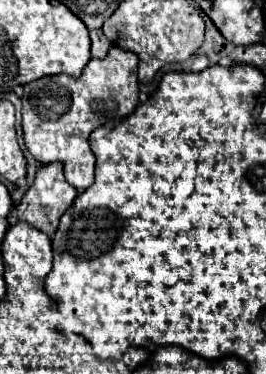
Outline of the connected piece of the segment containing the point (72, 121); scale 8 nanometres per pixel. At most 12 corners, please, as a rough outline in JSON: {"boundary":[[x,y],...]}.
{"boundary":[[112,47],[80,77],[24,85],[38,163],[94,183],[90,133],[138,107],[138,57]]}

